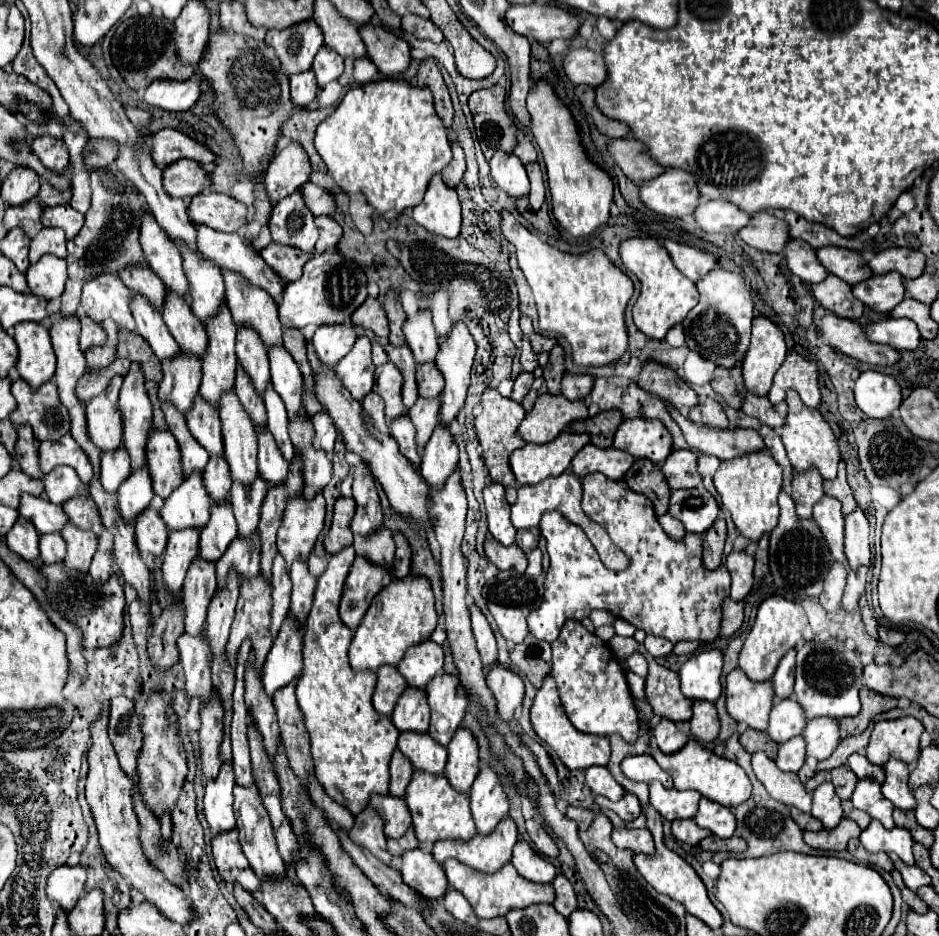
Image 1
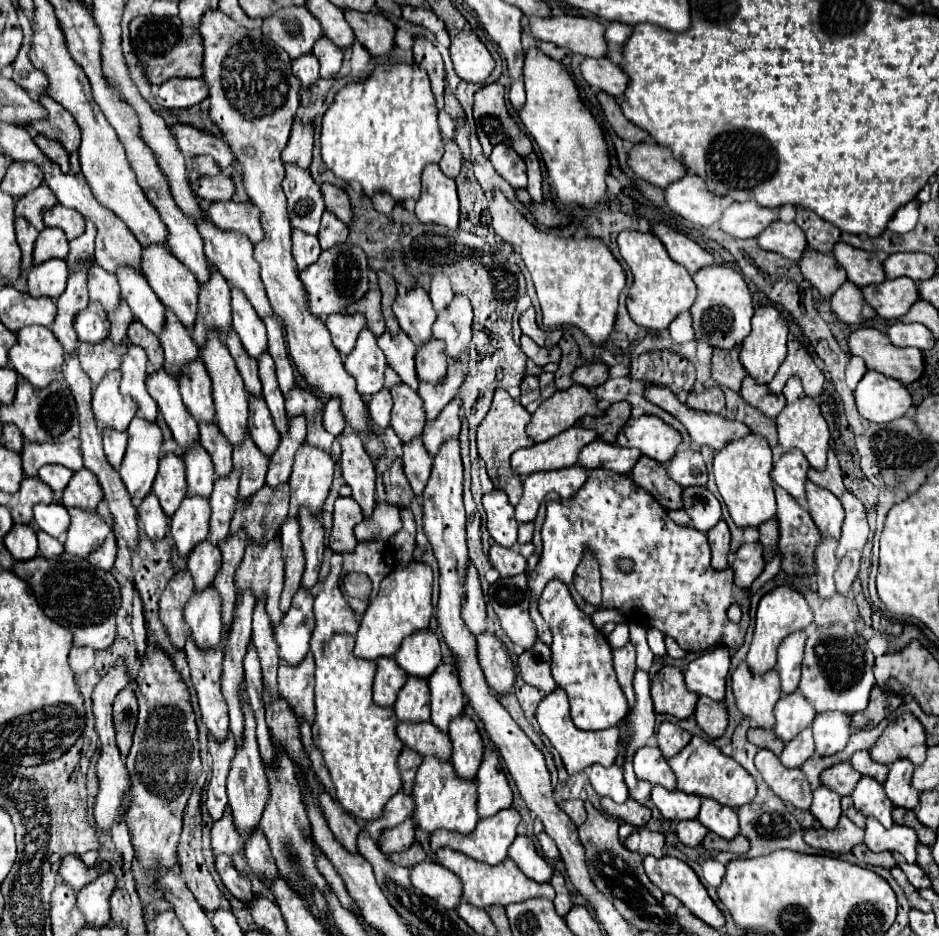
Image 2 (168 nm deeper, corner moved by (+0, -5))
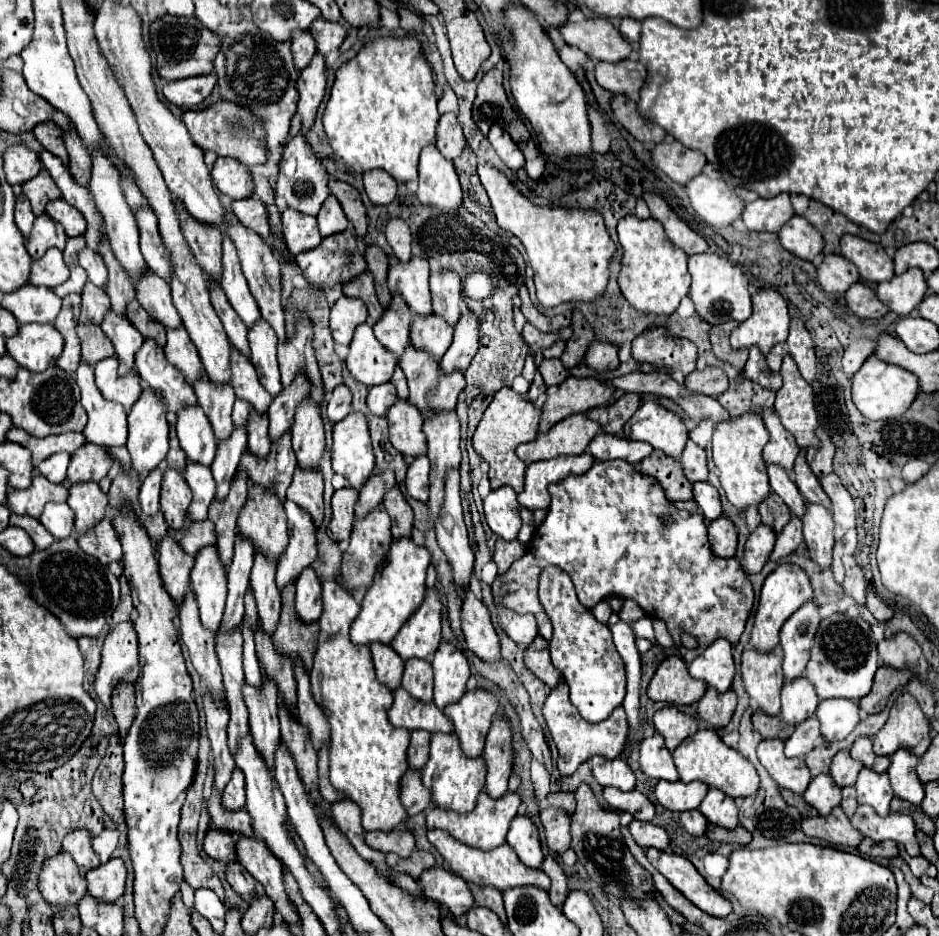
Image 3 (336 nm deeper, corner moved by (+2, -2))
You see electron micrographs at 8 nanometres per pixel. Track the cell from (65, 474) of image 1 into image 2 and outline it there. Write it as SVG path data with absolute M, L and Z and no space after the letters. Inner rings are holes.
M42 466L38 470L38 476L40 476L42 482L46 482L52 488L52 492L56 496L60 496L62 490L66 488L66 484L72 478L72 472L68 468L64 468L64 466Z

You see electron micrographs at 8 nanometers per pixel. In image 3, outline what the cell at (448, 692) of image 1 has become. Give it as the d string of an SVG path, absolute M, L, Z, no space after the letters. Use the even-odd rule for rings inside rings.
M442 643L432 659L432 667L434 703L444 709L444 705L460 701L466 691L466 681L470 677L470 665L464 653L450 643Z

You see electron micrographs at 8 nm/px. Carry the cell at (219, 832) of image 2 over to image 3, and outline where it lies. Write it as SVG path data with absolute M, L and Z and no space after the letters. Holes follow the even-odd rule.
M236 767L234 773L232 773L232 779L228 781L224 793L222 793L222 803L226 809L230 811L236 811L236 809L242 809L244 807L244 777L242 777L242 771Z

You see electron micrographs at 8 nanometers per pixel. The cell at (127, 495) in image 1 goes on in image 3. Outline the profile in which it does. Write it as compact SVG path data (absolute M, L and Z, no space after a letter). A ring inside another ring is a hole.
M144 389L140 399L134 403L134 407L128 413L128 451L132 457L132 467L138 471L140 479L146 477L146 473L150 473L152 469L156 469L160 465L160 461L166 457L168 453L168 433L170 433L170 425L166 419L166 409L162 409L162 401L158 401L158 393L154 393L154 389Z

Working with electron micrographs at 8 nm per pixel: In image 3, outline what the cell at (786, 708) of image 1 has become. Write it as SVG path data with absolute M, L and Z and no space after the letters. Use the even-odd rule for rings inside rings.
M798 677L798 681L786 681L782 687L782 711L780 717L790 723L798 725L810 715L816 713L818 697L814 693L814 685L806 681L804 677Z

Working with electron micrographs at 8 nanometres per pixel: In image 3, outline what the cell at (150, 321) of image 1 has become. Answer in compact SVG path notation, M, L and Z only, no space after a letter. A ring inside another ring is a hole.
M94 153L92 157L92 181L90 181L90 193L98 205L98 211L104 217L104 225L106 225L106 235L110 239L112 251L116 255L116 259L122 263L122 267L128 271L128 275L132 279L138 279L144 269L146 269L146 261L140 253L140 245L138 245L138 227L136 227L136 219L130 211L130 207L126 205L126 197L122 193L120 187L120 171L114 165L114 161L110 161L110 157L102 157L102 153Z

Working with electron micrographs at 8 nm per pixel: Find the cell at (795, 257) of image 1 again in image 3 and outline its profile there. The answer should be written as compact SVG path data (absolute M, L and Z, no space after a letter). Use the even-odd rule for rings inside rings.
M824 255L824 261L818 267L818 285L826 293L846 293L846 289L858 281L858 269L854 269L850 261L842 255Z

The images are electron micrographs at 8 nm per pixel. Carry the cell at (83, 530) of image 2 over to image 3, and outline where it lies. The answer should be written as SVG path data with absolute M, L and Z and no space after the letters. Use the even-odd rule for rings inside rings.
M86 481L82 485L70 485L68 505L76 513L76 533L84 533L88 527L94 527L104 515L108 507L108 497L102 493L98 483Z

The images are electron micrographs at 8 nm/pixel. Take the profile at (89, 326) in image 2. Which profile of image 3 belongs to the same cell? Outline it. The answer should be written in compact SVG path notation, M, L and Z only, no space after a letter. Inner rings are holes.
M86 281L84 289L82 289L82 313L80 313L80 321L94 321L94 323L102 323L104 313L110 309L110 299L106 297L104 289L98 289L96 285L90 285L90 281Z

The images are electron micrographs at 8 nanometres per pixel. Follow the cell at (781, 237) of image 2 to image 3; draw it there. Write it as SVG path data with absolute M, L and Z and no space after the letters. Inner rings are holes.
M798 215L792 217L778 235L784 249L808 261L812 261L824 249L822 235L818 233L818 229L814 229L804 217L798 217Z

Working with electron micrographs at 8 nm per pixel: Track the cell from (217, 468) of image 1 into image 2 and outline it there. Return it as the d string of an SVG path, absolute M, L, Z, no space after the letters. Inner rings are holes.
M200 424L200 442L210 454L214 472L218 478L224 478L232 472L232 446L220 434L216 424Z

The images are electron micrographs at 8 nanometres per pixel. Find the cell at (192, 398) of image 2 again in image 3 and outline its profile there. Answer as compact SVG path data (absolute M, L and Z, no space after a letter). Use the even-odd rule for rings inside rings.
M166 329L168 331L168 343L164 347L166 359L176 365L188 383L194 383L202 375L202 361L198 357L198 351L194 349L194 343L190 341L186 329Z

